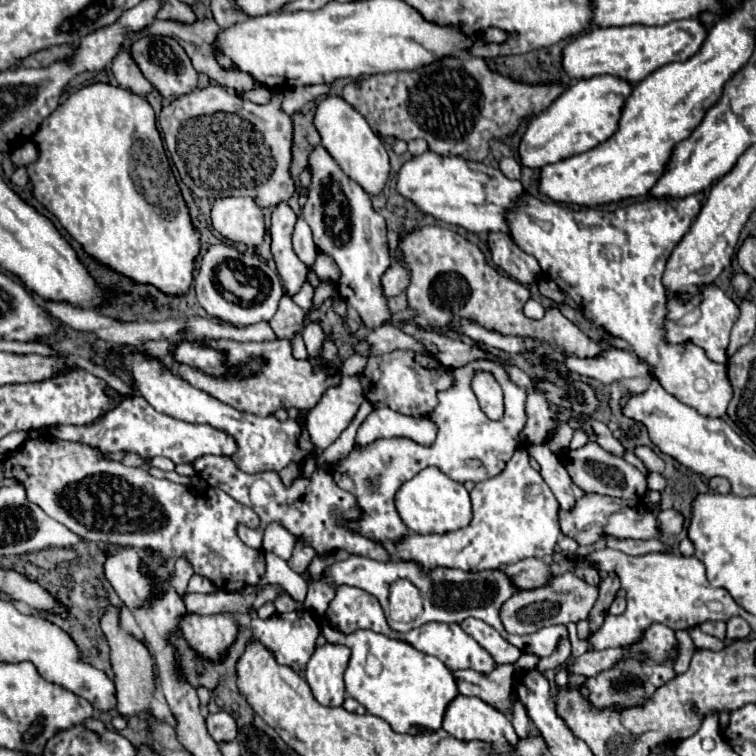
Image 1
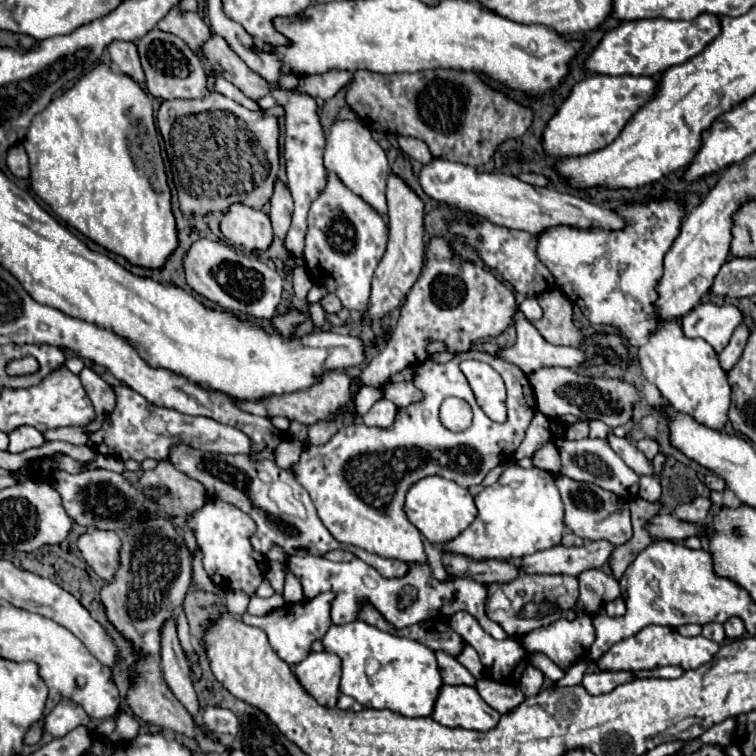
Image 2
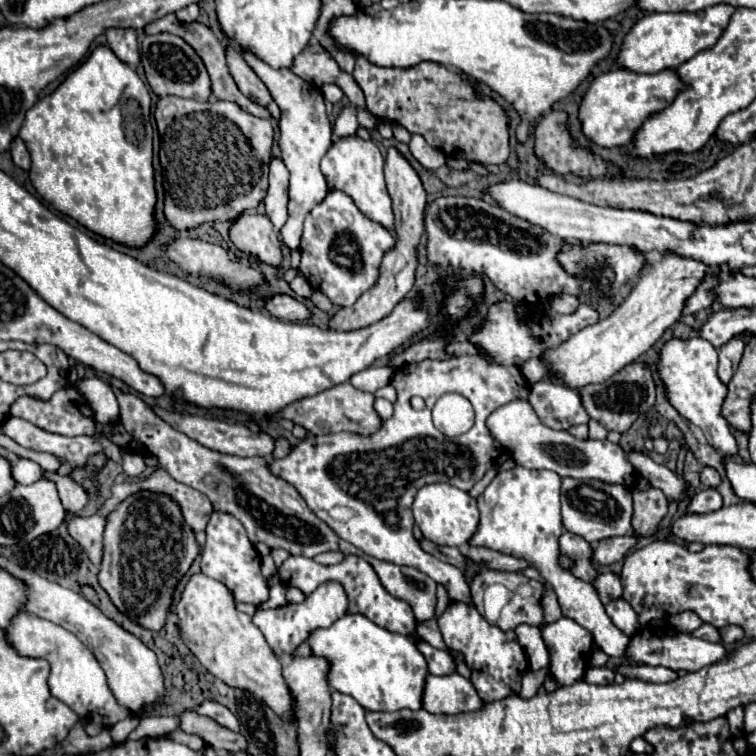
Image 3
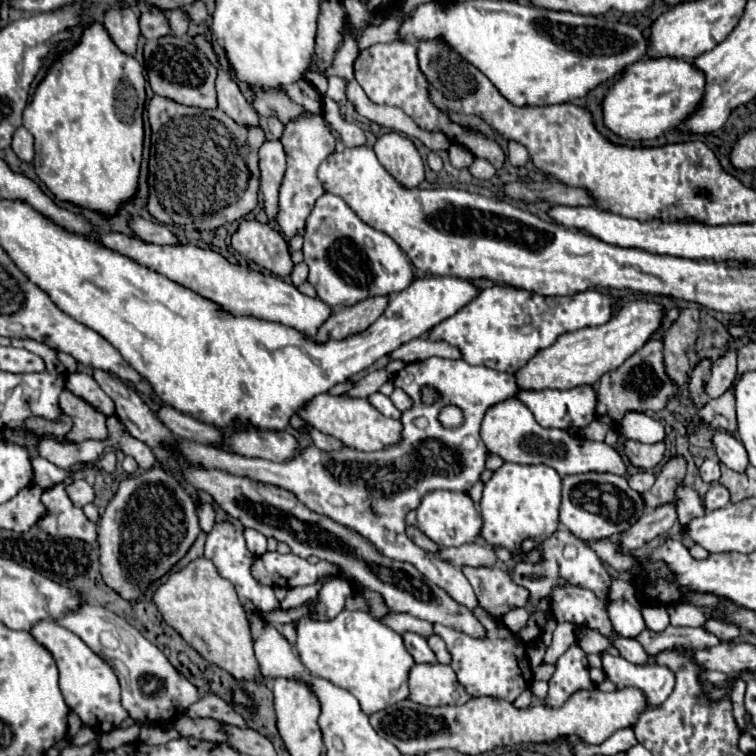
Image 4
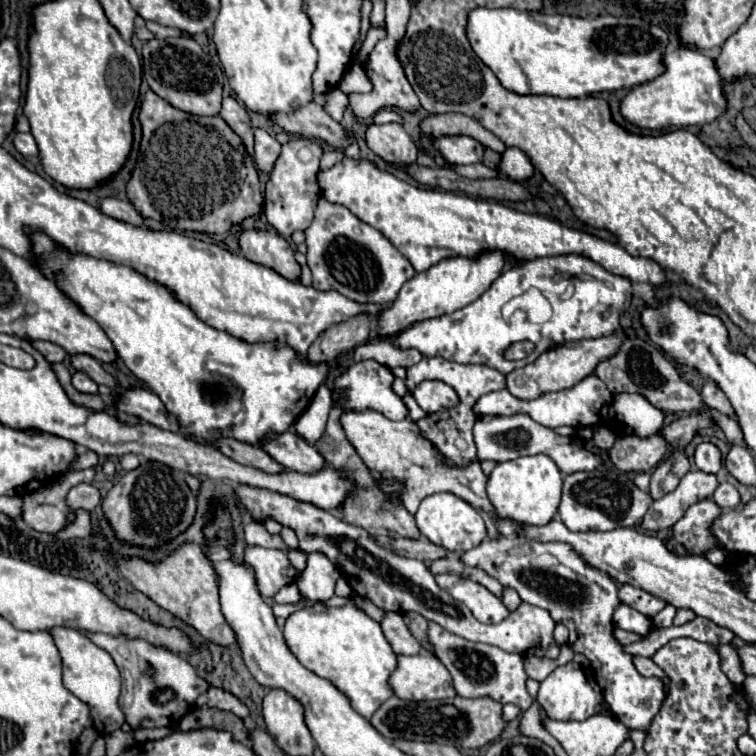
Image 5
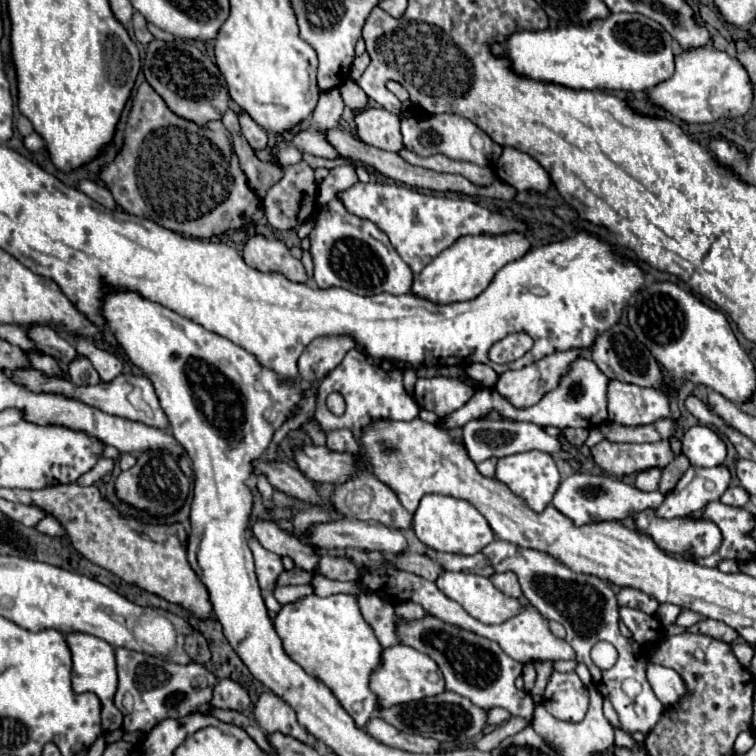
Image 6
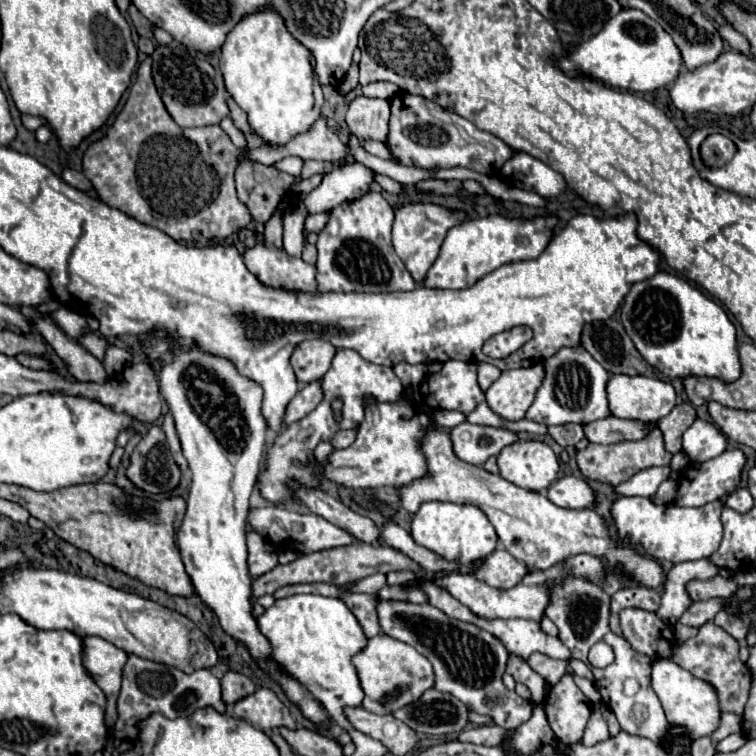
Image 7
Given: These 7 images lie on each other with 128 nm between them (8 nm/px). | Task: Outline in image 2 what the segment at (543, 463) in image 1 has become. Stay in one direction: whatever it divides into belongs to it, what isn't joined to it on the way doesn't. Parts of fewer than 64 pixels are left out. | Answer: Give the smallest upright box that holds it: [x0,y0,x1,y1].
[514,412,632,546]

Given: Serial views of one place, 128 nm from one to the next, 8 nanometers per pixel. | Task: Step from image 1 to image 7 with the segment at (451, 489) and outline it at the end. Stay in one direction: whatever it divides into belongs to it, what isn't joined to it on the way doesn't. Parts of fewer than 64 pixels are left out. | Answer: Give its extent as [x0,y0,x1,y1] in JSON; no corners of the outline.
[410,502,498,564]

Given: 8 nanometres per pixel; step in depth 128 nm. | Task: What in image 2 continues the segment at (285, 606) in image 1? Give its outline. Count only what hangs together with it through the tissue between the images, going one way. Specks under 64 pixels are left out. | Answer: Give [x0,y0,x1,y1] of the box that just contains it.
[225,560,284,615]

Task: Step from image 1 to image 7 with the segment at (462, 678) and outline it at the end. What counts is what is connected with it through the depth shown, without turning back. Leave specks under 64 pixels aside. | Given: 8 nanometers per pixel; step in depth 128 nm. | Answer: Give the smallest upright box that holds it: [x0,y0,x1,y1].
[274,582,382,638]

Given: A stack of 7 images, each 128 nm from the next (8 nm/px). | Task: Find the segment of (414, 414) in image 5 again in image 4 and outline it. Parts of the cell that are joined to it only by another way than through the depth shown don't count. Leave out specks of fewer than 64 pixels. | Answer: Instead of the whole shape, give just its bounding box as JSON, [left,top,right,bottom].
[390,388,414,412]

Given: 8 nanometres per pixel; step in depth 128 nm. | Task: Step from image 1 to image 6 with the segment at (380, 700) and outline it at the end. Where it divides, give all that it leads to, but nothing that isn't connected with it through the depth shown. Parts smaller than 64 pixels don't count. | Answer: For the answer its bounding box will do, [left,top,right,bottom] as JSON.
[274,596,382,728]

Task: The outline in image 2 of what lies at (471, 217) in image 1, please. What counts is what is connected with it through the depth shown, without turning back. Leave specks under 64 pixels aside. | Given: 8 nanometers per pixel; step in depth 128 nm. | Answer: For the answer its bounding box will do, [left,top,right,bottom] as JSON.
[418,160,626,234]

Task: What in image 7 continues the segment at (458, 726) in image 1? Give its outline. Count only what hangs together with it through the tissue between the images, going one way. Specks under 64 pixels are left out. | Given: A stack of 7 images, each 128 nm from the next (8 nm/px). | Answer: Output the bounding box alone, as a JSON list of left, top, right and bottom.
[352,634,434,714]

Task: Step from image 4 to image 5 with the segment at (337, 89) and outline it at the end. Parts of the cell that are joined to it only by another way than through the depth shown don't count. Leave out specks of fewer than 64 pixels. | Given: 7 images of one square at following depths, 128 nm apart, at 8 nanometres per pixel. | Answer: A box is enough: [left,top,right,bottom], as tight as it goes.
[338,68,372,94]

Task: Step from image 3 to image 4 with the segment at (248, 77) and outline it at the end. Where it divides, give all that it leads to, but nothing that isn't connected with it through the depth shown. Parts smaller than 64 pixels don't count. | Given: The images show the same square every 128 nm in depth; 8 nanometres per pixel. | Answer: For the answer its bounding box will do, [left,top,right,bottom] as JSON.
[254,92,306,124]

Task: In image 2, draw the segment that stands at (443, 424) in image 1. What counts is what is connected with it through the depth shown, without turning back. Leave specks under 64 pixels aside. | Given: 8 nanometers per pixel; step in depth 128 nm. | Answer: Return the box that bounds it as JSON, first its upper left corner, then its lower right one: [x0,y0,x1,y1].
[290,350,536,564]

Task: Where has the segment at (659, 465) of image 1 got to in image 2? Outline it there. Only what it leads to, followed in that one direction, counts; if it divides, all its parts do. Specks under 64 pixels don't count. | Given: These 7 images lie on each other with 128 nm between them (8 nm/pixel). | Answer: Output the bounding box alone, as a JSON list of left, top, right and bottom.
[636,438,658,458]

